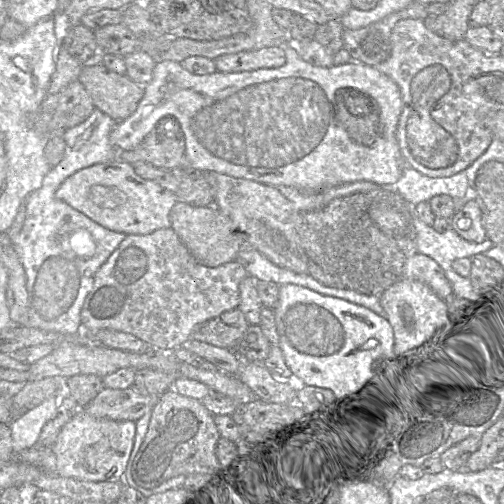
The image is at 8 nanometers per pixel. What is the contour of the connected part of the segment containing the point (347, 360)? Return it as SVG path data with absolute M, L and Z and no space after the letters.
M279 286L279 298L274 308L279 347L292 374L306 385L327 387L341 402L368 404L387 396L402 380L417 371L415 364L396 350L393 328L386 317L358 304L322 295L303 286Z

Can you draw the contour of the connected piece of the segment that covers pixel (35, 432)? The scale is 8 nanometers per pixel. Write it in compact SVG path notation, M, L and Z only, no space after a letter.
M60 396L45 399L41 404L9 424L14 451L36 445L43 426L54 416Z

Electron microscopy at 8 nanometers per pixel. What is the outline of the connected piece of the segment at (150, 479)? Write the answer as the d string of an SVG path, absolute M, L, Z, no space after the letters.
M173 389L162 394L152 409L148 431L132 465L131 475L135 484L152 489L177 476L202 474L219 477L224 467L216 456L216 445L221 436L214 417L200 400L181 395Z

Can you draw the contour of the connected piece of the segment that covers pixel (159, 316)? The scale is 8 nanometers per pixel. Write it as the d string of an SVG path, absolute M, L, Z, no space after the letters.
M171 228L155 230L150 234L126 235L124 240L95 273L93 287L86 296L80 312L81 331L94 335L103 329L115 330L137 337L150 344L154 350L160 352L173 352L177 348L184 346L185 343L191 339L193 329L196 326L218 317L223 312L238 308L240 302L240 282L247 275L245 267L237 260L222 264L218 267L206 267L199 264Z

